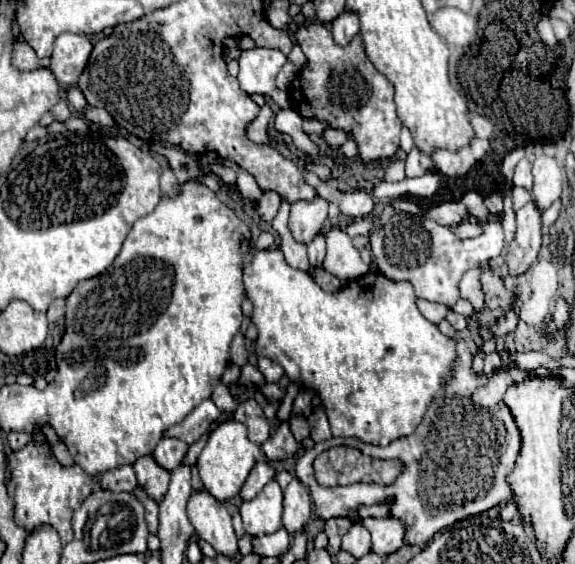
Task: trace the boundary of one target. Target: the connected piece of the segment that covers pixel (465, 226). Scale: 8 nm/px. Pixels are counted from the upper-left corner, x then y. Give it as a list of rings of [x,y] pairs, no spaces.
[[[459,223],[455,227],[455,235],[459,237],[477,237],[483,233],[483,227],[481,225],[469,225],[469,223]]]

